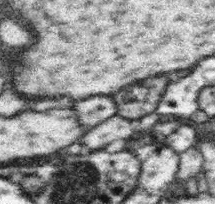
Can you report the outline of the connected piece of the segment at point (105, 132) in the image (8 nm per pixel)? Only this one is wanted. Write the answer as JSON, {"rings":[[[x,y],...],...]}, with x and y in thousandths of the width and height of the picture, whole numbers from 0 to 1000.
{"rings":[[[530,569],[405,637],[405,652],[391,647],[358,691],[437,745],[479,735],[493,711],[526,701],[526,691],[586,681],[614,696],[609,672],[628,647],[633,623],[609,603],[609,588]]]}

